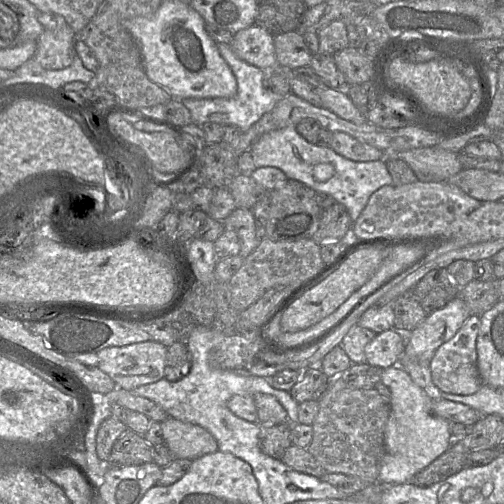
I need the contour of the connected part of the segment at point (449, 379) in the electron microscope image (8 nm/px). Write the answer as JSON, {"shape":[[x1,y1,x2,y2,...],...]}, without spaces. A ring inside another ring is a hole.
{"shape":[[471,315,455,336,442,344,435,352,429,368,432,381,440,391,456,395,470,395,483,385,478,371,476,348,480,327,480,317]]}

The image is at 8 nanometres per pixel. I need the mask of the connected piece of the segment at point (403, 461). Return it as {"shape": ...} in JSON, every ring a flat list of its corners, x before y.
{"shape":[[399,365,384,368,381,380,390,390,390,415,384,431,384,454,378,482,383,486,408,483,418,472,446,452,454,442,451,424,431,410,434,401]]}

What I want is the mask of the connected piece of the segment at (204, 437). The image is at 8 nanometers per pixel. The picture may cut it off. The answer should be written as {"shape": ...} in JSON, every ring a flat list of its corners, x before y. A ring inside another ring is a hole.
{"shape":[[168,417,161,422,163,439,174,458,196,459,218,451,210,432,196,424]]}

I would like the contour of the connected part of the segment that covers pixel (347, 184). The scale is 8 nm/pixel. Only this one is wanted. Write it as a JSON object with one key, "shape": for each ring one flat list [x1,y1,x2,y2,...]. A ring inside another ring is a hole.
{"shape":[[296,126,274,129,264,133,249,149,252,152,256,168,276,167,284,172,288,179,297,180,317,193,331,195,337,203,344,205,354,223,366,206,370,196,383,186,392,184,392,177,384,160,356,162,336,153,331,147,321,147,306,141,296,130]]}

